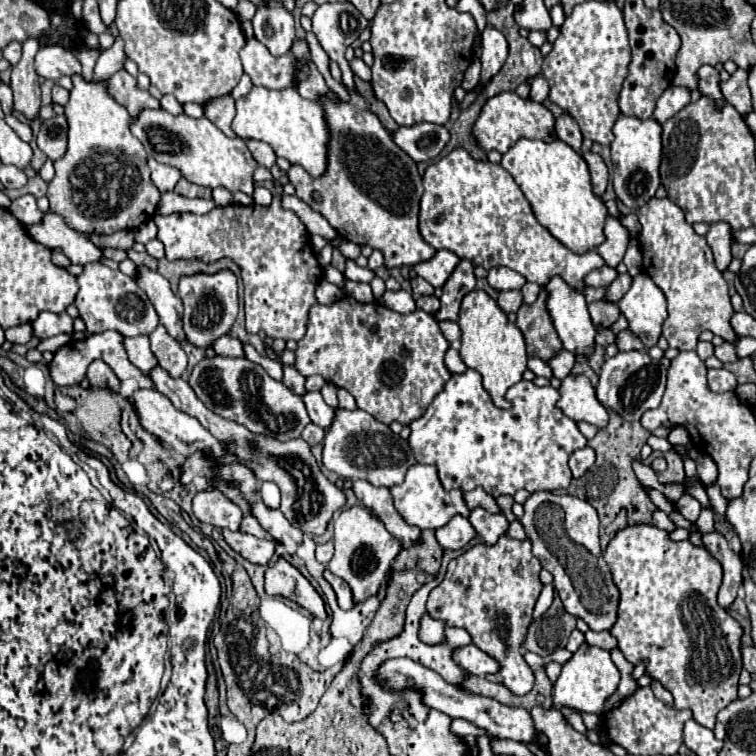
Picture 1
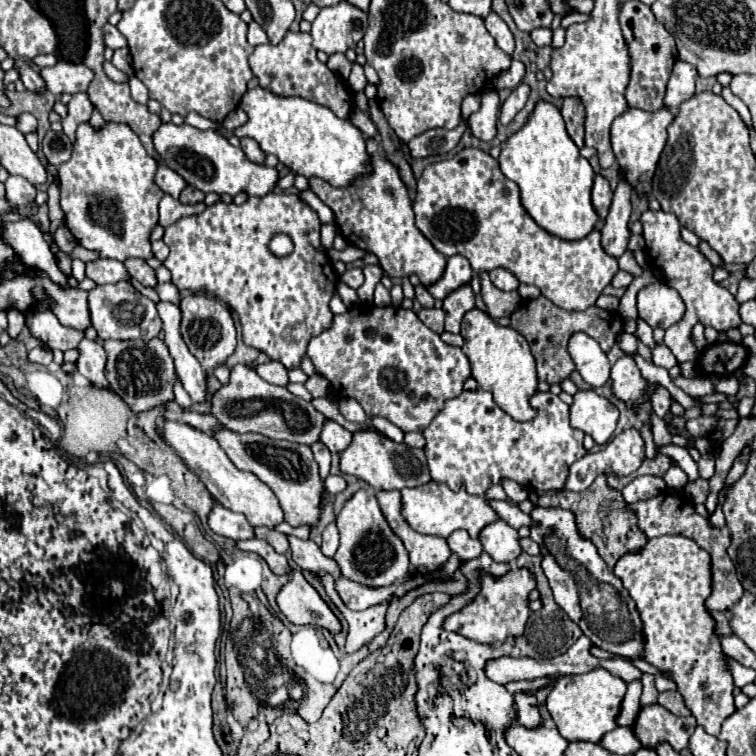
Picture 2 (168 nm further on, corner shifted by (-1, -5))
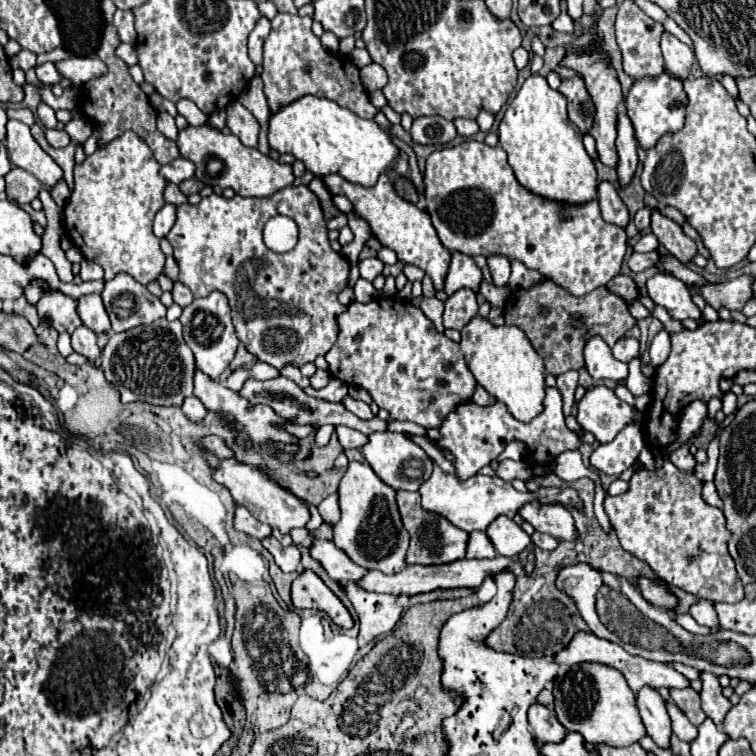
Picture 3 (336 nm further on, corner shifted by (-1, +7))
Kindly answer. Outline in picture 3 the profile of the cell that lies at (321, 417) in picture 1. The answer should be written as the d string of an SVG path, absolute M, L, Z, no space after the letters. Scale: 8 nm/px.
M336 426L336 434L338 434L338 440L340 440L344 450L348 450L348 448L362 448L368 442L366 434L360 434L360 432L352 430L352 428Z

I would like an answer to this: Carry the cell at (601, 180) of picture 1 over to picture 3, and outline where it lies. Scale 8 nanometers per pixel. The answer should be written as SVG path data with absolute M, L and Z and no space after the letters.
M600 182L598 184L598 200L600 200L600 210L602 210L604 220L626 228L630 214L628 214L626 204L622 202L622 198L616 192L616 186L610 182Z

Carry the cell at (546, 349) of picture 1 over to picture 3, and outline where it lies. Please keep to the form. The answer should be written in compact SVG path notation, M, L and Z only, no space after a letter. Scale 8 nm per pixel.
M544 280L528 290L512 292L504 306L504 320L526 334L534 350L544 358L546 372L552 376L580 370L584 366L584 346L592 336L604 338L606 344L616 344L616 340L636 324L628 304L606 288L596 288L576 298L552 280Z

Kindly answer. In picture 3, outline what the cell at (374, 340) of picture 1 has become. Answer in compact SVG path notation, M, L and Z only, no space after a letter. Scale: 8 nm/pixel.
M380 298L368 304L352 302L348 310L340 314L338 328L338 340L326 354L330 374L350 386L364 388L378 404L378 408L388 410L392 420L410 420L426 430L440 428L450 412L454 412L460 404L472 402L476 380L466 366L460 344L436 332L436 328L432 328L432 322L424 316L424 312L412 306L408 300Z

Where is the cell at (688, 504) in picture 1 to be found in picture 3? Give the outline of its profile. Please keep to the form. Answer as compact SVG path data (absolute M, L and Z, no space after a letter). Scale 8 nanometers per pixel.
M706 482L706 484L704 484L702 496L704 496L704 500L706 500L710 506L722 508L722 500L720 500L720 496L718 496L718 492L716 492L716 486L714 486L712 482Z

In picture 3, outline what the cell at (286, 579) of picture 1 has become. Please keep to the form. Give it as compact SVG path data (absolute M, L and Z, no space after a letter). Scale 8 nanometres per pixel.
M304 570L292 582L292 602L296 608L316 608L326 612L340 628L352 628L354 620L340 598L312 572Z

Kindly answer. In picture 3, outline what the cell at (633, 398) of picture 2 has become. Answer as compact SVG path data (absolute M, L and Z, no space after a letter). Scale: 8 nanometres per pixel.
M620 338L612 346L612 356L620 362L630 362L632 358L640 356L640 340L638 338Z

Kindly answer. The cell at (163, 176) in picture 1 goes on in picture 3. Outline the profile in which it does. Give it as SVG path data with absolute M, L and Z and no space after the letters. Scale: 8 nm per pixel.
M176 158L174 162L162 166L160 174L172 184L180 184L180 182L194 176L194 164L190 160L186 160L186 158Z

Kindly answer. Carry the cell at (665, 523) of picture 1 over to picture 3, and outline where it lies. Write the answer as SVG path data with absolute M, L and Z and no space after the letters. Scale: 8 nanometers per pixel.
M670 460L656 470L640 470L630 478L628 492L620 496L606 496L604 510L616 530L616 536L626 552L646 562L658 578L678 586L696 598L710 602L740 602L744 598L744 586L734 568L734 560L728 554L730 532L726 530L724 514L720 508L708 506L702 500L702 482L694 474L680 472Z

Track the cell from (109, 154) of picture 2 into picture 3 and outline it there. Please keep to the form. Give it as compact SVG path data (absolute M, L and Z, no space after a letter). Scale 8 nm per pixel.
M126 132L112 140L108 148L88 156L84 164L76 164L74 184L76 188L64 208L64 228L84 258L100 264L106 280L120 272L130 274L144 286L158 280L166 256L152 232L152 220L164 206L166 180L160 176L160 164L154 160L148 144L134 132Z

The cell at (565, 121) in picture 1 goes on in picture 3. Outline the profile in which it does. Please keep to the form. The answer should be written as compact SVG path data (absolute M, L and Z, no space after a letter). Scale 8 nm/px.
M574 76L574 78L568 78L568 80L562 80L560 88L558 88L560 94L566 96L568 100L568 116L570 120L578 126L578 130L582 134L588 134L592 124L594 124L594 102L586 90L586 84L580 76Z

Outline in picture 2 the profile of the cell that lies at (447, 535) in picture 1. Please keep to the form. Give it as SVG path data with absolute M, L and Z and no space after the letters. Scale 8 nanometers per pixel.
M456 530L446 538L450 550L460 558L460 560L470 560L470 558L478 558L482 552L482 544L480 540L474 540L468 536L468 532L464 530Z

